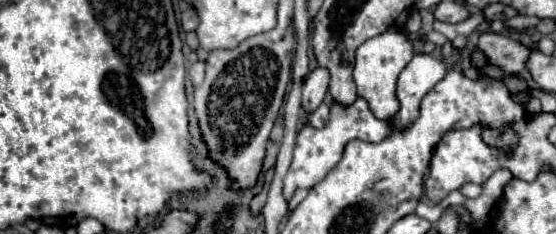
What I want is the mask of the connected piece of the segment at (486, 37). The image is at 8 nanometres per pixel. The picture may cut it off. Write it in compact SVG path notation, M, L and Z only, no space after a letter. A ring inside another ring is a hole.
M483 33L479 37L479 49L485 51L491 65L497 65L511 75L519 75L525 69L531 51L527 45L497 33Z

